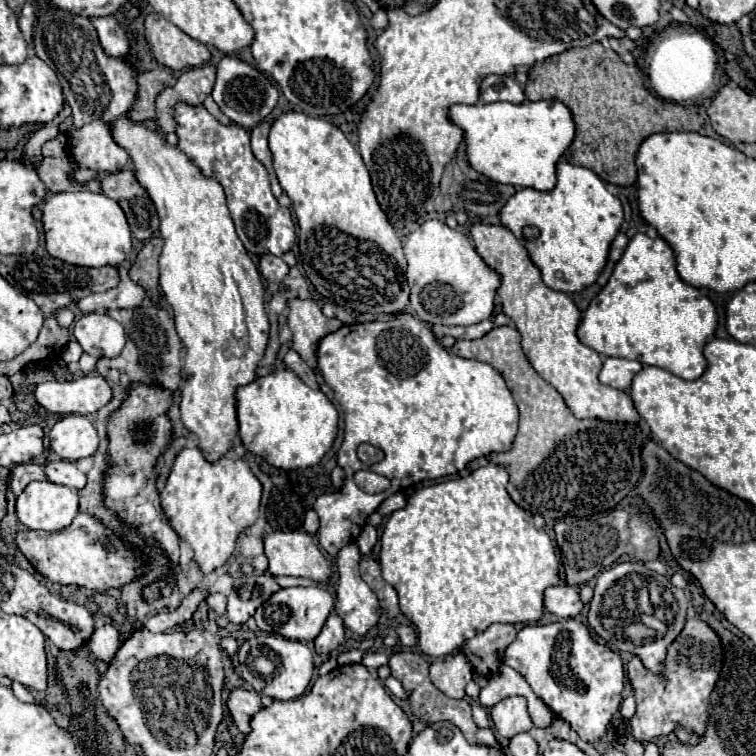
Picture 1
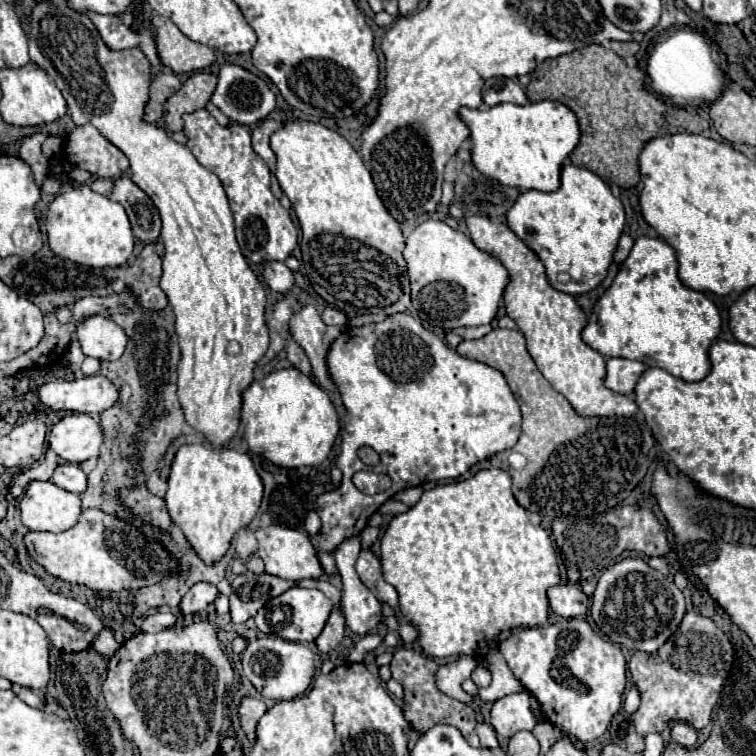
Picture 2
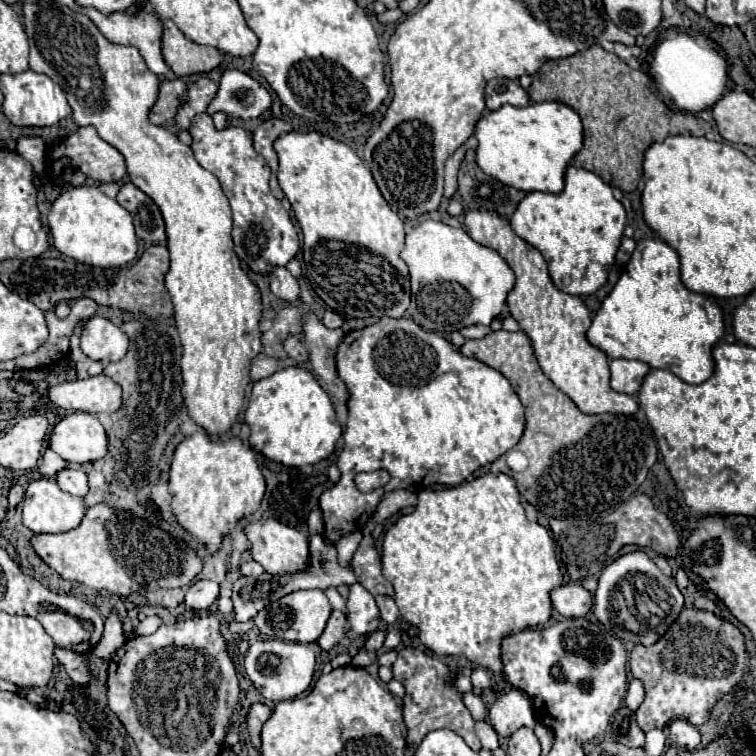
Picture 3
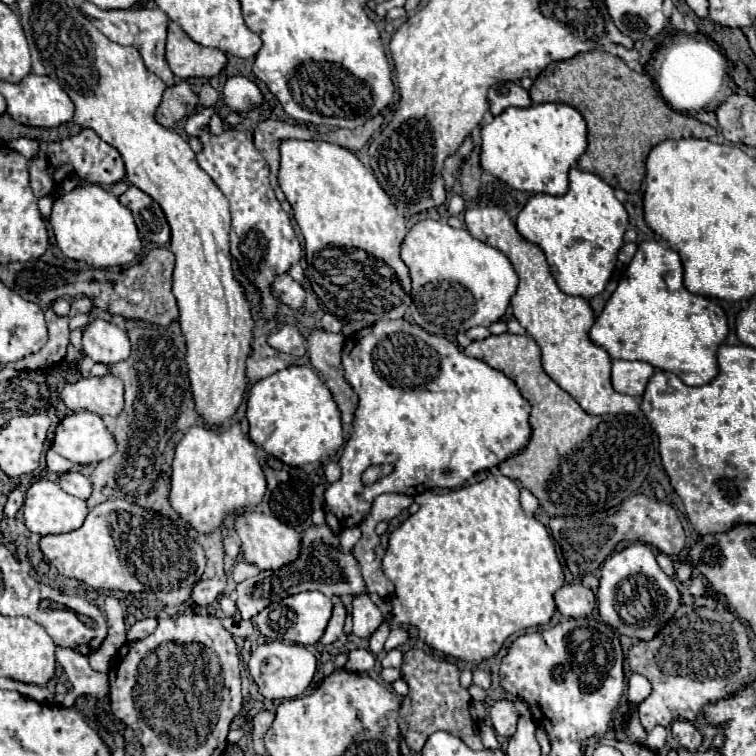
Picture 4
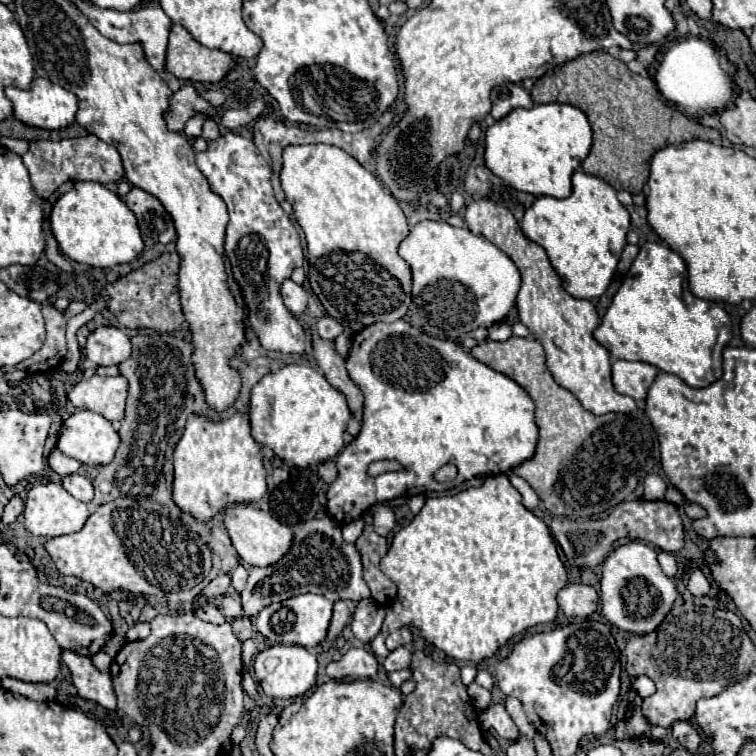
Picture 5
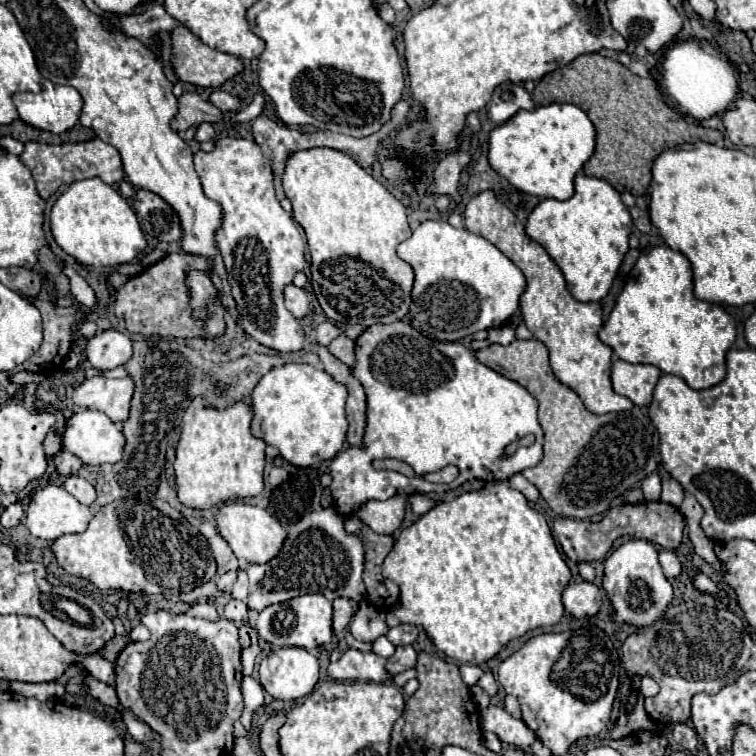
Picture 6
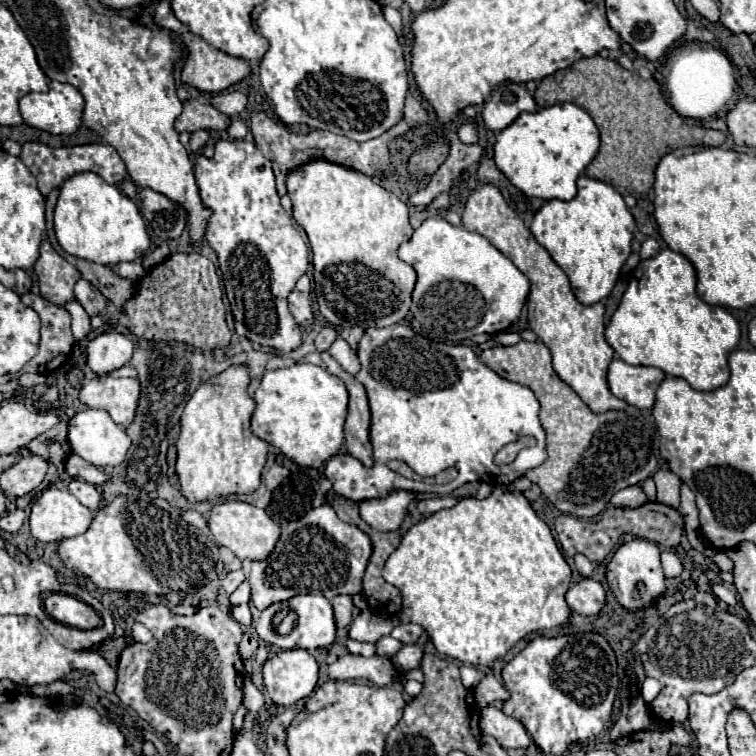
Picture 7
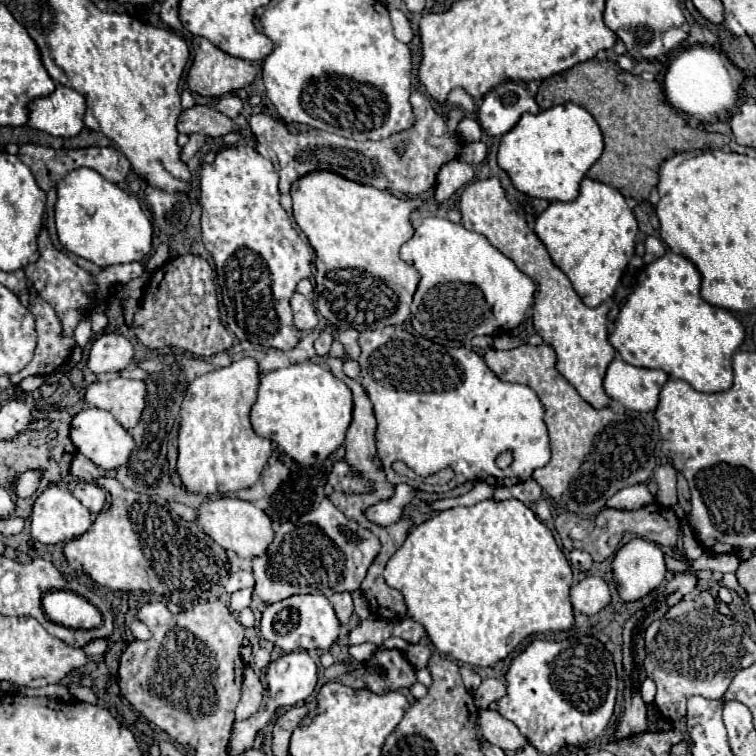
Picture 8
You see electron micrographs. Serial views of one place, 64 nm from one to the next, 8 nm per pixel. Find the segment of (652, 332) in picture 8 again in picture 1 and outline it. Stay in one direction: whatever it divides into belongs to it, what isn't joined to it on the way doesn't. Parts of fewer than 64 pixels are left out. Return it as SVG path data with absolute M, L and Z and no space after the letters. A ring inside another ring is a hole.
M636 234L616 262L608 284L590 302L578 326L578 338L602 356L634 358L644 366L658 366L678 378L696 380L706 370L702 352L716 326L714 304L680 280L674 252L666 240Z

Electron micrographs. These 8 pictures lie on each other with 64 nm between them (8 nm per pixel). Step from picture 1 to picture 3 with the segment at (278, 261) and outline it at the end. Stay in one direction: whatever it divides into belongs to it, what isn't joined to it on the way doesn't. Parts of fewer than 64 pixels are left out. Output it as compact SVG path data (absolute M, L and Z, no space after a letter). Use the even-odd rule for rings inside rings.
M274 268L274 270L272 270L270 290L272 290L278 298L282 298L282 300L286 300L286 302L290 302L290 304L294 304L294 302L300 300L298 280L296 280L286 268Z

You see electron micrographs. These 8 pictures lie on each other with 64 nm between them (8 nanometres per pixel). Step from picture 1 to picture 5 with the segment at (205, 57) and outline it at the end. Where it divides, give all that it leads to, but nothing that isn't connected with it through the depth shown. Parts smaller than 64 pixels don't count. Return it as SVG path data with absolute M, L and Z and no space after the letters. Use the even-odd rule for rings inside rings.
M174 24L170 30L166 68L180 80L216 84L236 68L236 60L226 52L202 46L184 26Z

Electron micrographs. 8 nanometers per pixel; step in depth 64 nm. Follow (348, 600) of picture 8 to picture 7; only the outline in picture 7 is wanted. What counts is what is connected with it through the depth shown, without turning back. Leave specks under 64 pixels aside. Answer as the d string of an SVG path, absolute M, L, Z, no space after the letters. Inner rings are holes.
M342 594L342 596L334 596L332 598L332 606L334 606L334 618L336 618L336 626L338 628L346 628L352 622L352 598Z

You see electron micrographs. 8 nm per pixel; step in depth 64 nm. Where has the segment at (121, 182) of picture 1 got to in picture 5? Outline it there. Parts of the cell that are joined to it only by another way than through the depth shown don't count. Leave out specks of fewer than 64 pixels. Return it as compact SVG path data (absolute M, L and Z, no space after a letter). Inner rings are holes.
M132 188L130 194L124 198L128 208L136 214L138 226L144 236L168 244L176 240L176 228L172 222L172 216L166 212L166 208L160 204L160 200L142 188Z

